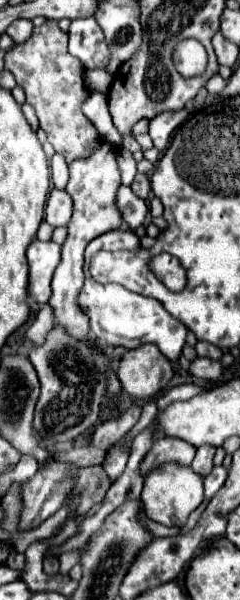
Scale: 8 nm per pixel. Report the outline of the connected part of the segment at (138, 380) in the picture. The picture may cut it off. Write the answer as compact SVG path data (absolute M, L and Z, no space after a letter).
M145 343L121 355L117 377L131 397L151 399L159 393L161 379L169 375L169 371L169 361L161 355L157 345Z

